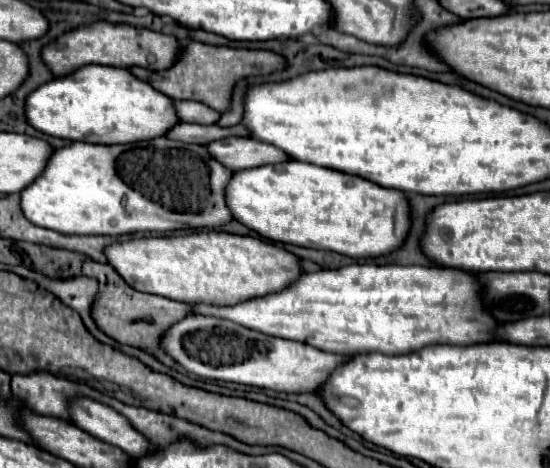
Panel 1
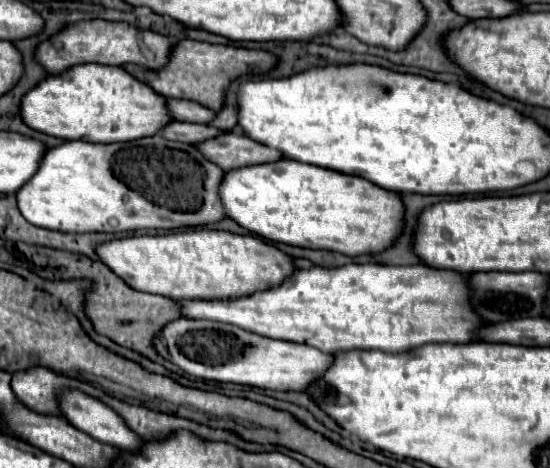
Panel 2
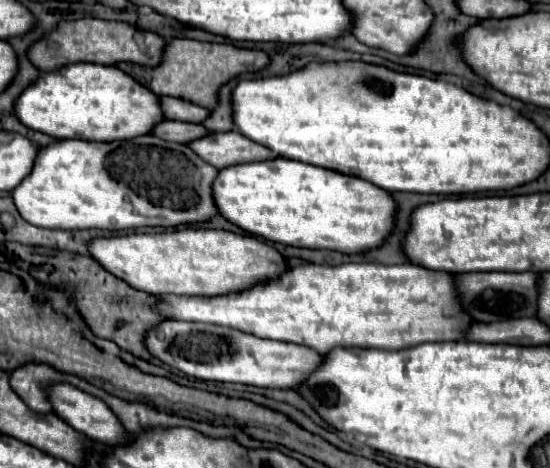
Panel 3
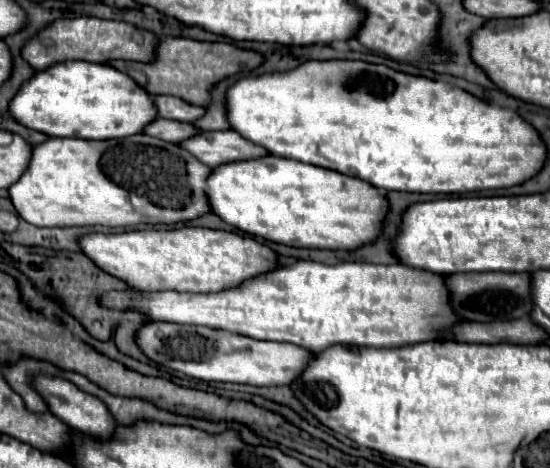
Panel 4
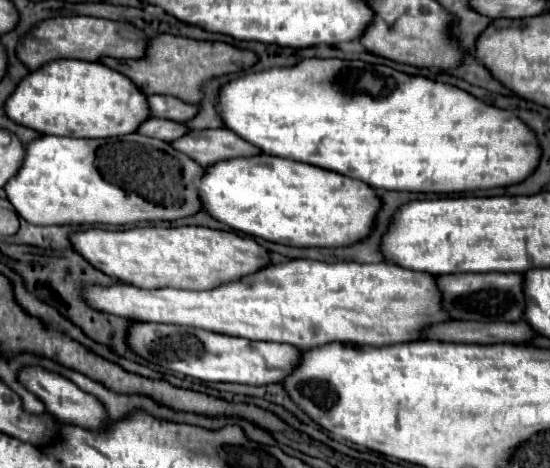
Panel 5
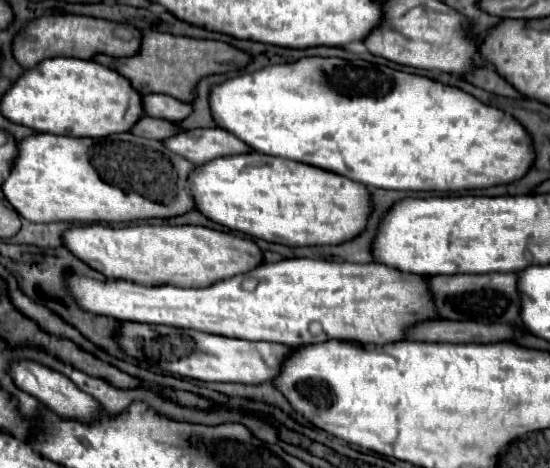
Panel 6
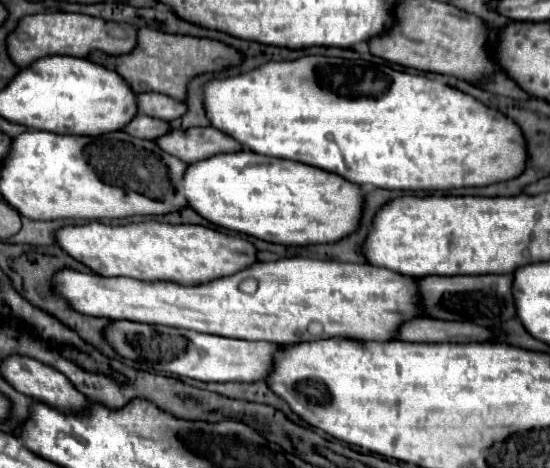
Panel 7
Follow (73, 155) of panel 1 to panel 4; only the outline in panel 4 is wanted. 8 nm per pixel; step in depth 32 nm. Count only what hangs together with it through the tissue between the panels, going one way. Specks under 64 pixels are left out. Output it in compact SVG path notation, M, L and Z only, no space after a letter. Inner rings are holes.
M136 134L118 140L82 140L82 138L50 138L32 148L32 160L24 176L8 190L18 214L34 226L106 226L126 228L138 224L176 224L196 220L210 214L206 196L206 180L212 168L178 144Z

